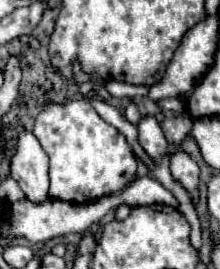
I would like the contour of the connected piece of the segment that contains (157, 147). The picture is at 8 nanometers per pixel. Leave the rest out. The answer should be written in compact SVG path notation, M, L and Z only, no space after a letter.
M143 117L139 121L139 145L143 147L143 151L153 159L159 161L163 155L167 155L169 151L169 143L159 127L159 121L155 117Z

